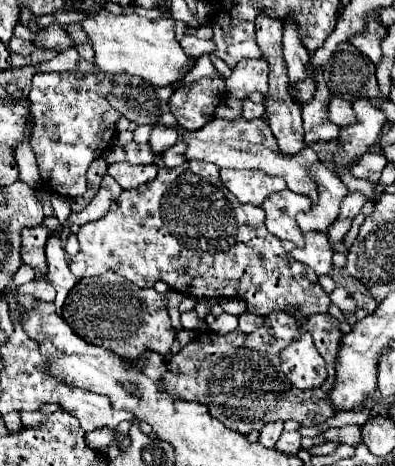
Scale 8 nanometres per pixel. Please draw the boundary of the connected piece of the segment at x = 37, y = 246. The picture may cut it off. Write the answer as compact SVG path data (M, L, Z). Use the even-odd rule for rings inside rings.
M43 225L37 227L27 227L23 231L23 241L21 241L21 259L31 265L33 269L39 269L45 273L47 261L45 261L45 243L51 237L51 231Z

